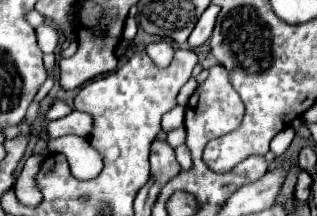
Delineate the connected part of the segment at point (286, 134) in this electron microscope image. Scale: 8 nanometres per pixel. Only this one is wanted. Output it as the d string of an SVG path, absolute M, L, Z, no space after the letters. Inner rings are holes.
M284 128L282 132L278 132L276 136L274 136L274 140L272 140L272 144L270 144L270 150L274 152L274 156L282 156L286 150L288 150L288 146L290 146L290 142L292 142L292 128Z

